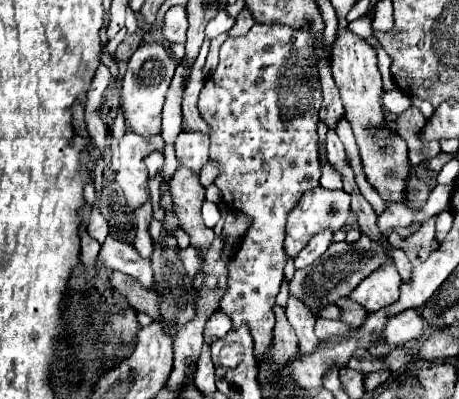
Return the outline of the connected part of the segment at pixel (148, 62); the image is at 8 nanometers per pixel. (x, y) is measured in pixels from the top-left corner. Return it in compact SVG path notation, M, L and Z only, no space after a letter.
M144 43L130 57L126 77L124 77L120 107L122 107L126 127L130 131L134 131L136 135L142 135L142 137L150 139L150 137L162 133L162 125L160 125L162 123L162 105L164 105L166 93L170 89L174 69L176 69L176 61L158 43Z

